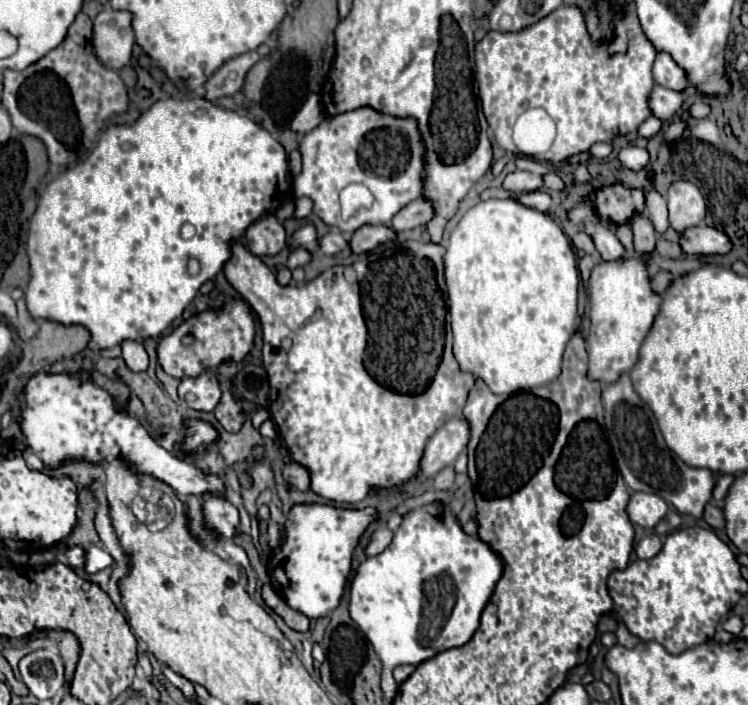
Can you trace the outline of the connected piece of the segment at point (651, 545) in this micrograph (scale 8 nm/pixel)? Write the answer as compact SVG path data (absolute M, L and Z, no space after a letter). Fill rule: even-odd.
M654 533L646 535L644 539L640 539L640 543L638 543L638 547L636 547L636 555L638 555L638 559L650 559L650 557L654 557L661 549L662 541L660 537Z

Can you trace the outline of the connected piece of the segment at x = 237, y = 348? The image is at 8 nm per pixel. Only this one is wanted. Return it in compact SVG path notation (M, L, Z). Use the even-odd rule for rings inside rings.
M228 301L222 309L218 311L204 311L194 315L192 319L184 321L174 333L166 335L158 343L158 363L164 367L166 373L172 377L196 377L202 371L214 371L218 363L232 359L240 363L246 353L252 349L252 339L254 339L254 323L256 317L252 309L244 301ZM186 335L194 337L192 345L184 345L182 339Z

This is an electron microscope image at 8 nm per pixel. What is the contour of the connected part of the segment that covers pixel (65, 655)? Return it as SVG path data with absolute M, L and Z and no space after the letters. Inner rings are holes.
M50 631L50 637L60 639L60 653L66 665L66 675L72 675L76 669L76 663L80 659L80 643L74 633L70 631Z

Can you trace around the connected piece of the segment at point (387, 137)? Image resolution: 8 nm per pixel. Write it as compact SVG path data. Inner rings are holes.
M358 107L334 117L326 117L316 129L300 141L302 173L294 179L294 195L314 201L314 215L330 227L344 231L346 223L338 213L338 195L348 183L366 185L376 203L370 223L388 225L392 217L410 201L422 197L426 179L426 147L418 121L412 117L398 119L372 107Z

